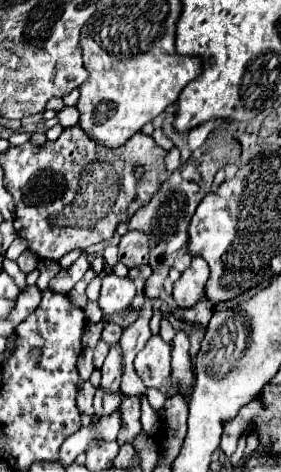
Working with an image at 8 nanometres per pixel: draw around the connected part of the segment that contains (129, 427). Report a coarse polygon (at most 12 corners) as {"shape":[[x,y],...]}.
{"shape":[[140,397],[120,399],[120,431],[116,441],[132,443],[142,431]]}

